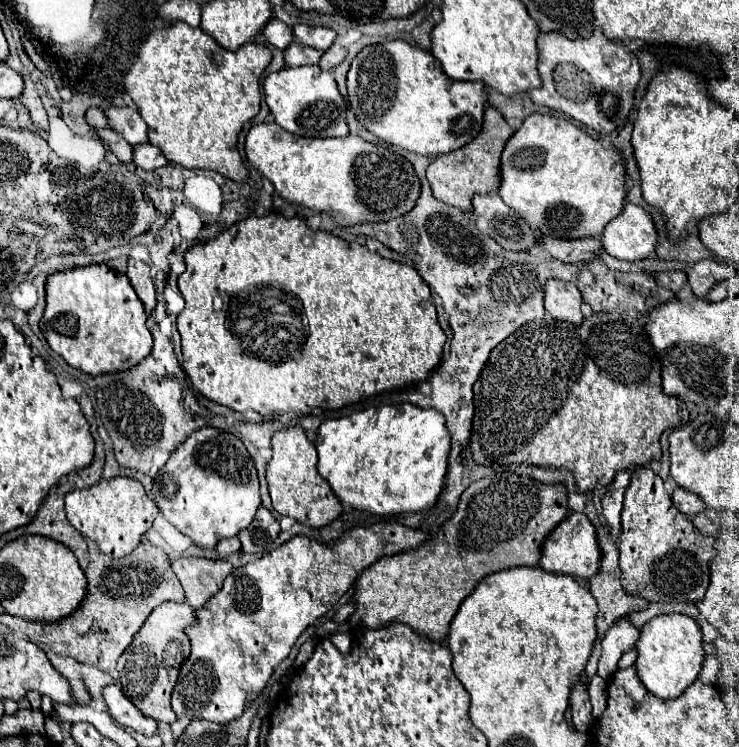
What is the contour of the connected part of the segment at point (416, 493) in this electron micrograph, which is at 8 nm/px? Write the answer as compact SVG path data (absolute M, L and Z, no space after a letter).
M403 402L397 406L359 410L345 418L325 420L317 430L315 448L319 456L317 470L331 484L335 496L341 502L353 506L355 510L365 510L377 516L391 516L403 512L419 512L437 502L447 474L451 436L441 412Z

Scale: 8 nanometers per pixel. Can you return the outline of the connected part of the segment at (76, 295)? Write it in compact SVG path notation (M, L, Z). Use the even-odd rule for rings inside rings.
M91 264L47 278L47 306L41 332L63 360L91 376L129 370L139 364L153 346L147 330L147 314L129 278L105 264Z

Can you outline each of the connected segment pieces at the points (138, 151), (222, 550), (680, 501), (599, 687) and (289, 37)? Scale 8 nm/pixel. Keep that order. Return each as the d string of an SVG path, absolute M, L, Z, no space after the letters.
M139 144L135 146L135 160L133 160L139 168L143 170L155 170L167 164L167 158L163 156L161 148L153 146L153 144Z
M223 538L223 540L217 544L215 550L217 550L219 554L223 554L223 556L229 556L229 554L241 550L241 542L239 542L237 538Z
M675 486L673 494L671 494L671 500L673 500L673 504L675 504L675 508L679 512L683 512L683 514L687 514L691 518L705 508L703 500L697 494L693 494L693 492L685 490L685 488L679 488L679 486Z
M593 676L590 679L588 693L593 707L592 716L594 719L598 719L606 708L607 686L607 682L605 680L601 680L599 676Z
M275 18L265 26L263 36L267 38L269 44L273 44L273 46L277 46L281 50L285 50L293 42L293 30L291 30L291 26L287 26L285 22L275 20Z

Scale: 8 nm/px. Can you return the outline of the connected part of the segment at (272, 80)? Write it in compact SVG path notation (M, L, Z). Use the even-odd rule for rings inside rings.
M285 66L279 72L273 72L265 78L263 92L275 122L295 136L339 138L349 134L349 126L345 120L347 106L343 96L339 94L333 72L325 72L319 66Z

